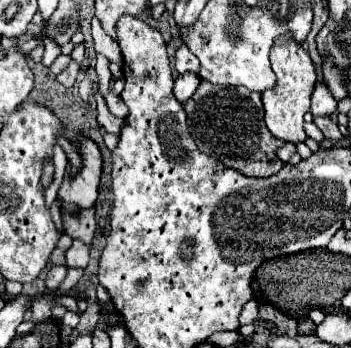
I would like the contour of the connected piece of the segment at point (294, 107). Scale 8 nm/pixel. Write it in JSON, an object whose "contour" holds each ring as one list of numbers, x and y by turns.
{"contour":[[280,38,280,42,276,42,276,46,272,48,272,54,270,54,270,62,272,62,272,70,278,78,278,84,276,84,276,88,266,90,262,94,264,122,276,138,290,142,290,144,300,144,306,140,306,132,304,132,302,124,304,124,304,114,310,110,312,86,316,84,314,64,312,64,308,52,302,46,296,46,292,42,292,38]]}

